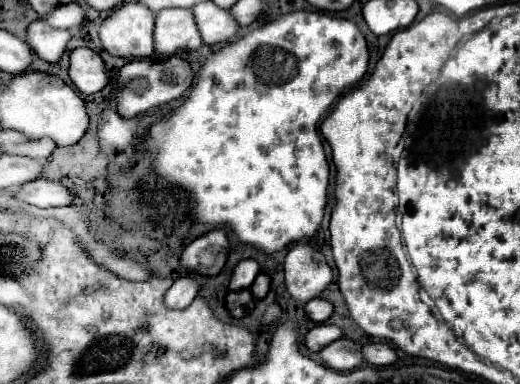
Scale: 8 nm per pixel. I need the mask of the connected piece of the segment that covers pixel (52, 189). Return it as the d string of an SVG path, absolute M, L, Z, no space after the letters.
M38 178L34 182L24 184L16 198L34 204L38 208L50 208L50 206L70 206L74 204L74 192L64 186L62 182L52 182L48 178Z

